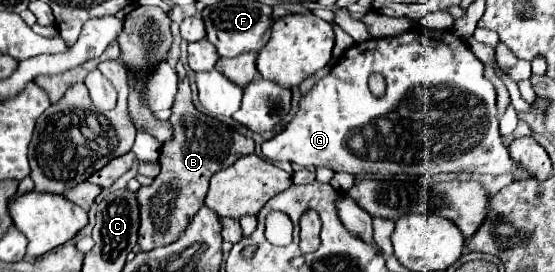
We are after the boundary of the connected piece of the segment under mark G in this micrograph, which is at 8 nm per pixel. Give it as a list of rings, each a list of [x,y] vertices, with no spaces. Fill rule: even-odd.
[[[414,28],[414,30],[404,32],[400,36],[370,38],[366,42],[352,44],[342,54],[340,62],[332,68],[332,72],[326,74],[322,80],[318,80],[314,84],[314,88],[306,96],[302,96],[300,110],[294,116],[294,120],[284,128],[284,132],[280,132],[272,140],[264,142],[262,154],[268,160],[286,160],[286,162],[294,162],[294,164],[306,166],[306,168],[324,166],[324,168],[330,168],[334,172],[348,172],[348,174],[364,174],[364,172],[374,172],[376,174],[376,172],[380,172],[380,174],[434,176],[434,174],[440,174],[440,172],[478,172],[478,174],[512,174],[514,178],[526,178],[528,176],[526,170],[518,162],[512,160],[510,152],[506,152],[506,146],[500,140],[498,118],[496,118],[496,90],[484,78],[484,64],[472,54],[472,50],[466,46],[466,42],[456,38],[450,30],[428,30],[428,28]],[[372,72],[380,72],[388,82],[388,92],[386,92],[384,98],[376,98],[368,90],[368,76]]]

